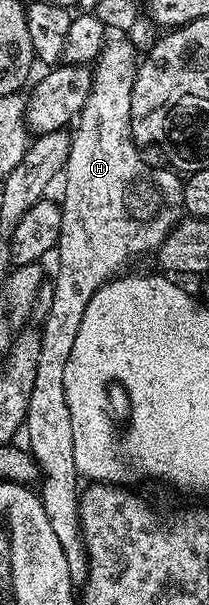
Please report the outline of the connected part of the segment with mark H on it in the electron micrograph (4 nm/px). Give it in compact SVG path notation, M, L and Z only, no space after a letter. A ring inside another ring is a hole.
M127 36L108 37L99 58L93 64L91 91L80 112L77 125L71 134L71 147L66 167L61 175L63 198L61 197L61 236L57 247L59 267L55 270L55 287L51 290L51 303L47 306L47 315L43 326L38 327L41 340L41 356L37 356L37 380L33 380L33 392L29 396L29 408L25 423L27 434L26 449L31 451L35 463L39 465L42 480L39 495L42 508L48 517L52 531L56 533L65 553L72 583L81 584L88 574L88 554L83 542L79 516L79 469L73 456L73 416L69 416L67 397L65 396L65 364L69 364L69 352L77 341L77 332L81 332L81 320L85 320L85 308L89 300L103 285L112 278L122 275L123 270L134 258L142 254L158 251L160 244L169 236L169 232L184 217L182 196L179 192L171 194L167 182L159 182L155 174L143 163L140 147L131 136L131 93L135 83L137 57L135 46Z

